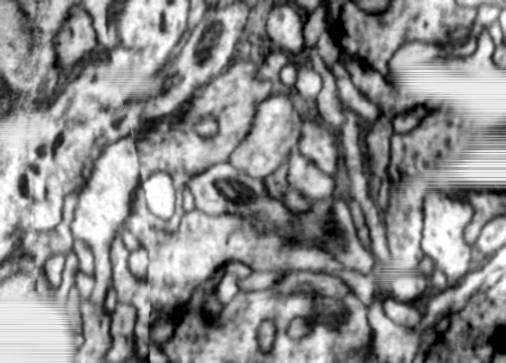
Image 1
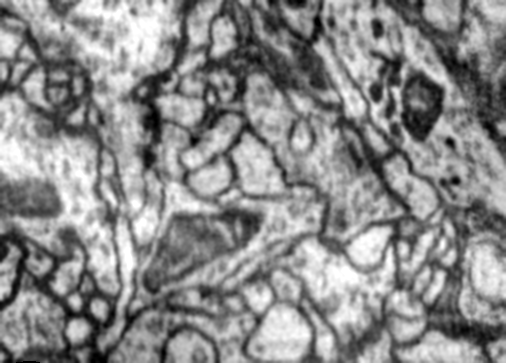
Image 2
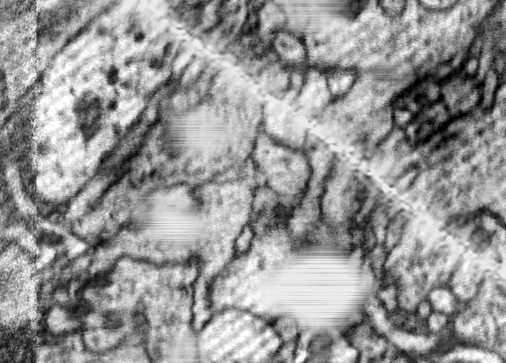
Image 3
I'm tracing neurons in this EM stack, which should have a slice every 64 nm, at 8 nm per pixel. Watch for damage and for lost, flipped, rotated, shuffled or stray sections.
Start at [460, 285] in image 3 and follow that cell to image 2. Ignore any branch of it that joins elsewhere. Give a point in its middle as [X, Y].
[38, 262]

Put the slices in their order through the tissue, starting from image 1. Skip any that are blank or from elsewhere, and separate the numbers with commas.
1, 2, 3

